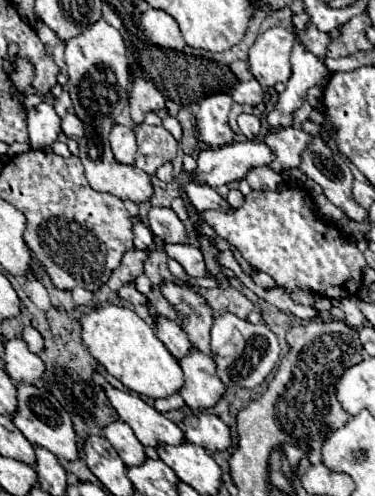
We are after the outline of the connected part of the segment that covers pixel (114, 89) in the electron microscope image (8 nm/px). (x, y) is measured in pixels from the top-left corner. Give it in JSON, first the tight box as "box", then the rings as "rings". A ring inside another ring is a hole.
{"box":[64,19,152,203],"rings":[[[104,19],[94,23],[86,33],[70,39],[66,43],[64,61],[68,65],[68,93],[72,99],[74,115],[84,123],[84,137],[78,141],[80,161],[86,171],[86,179],[92,189],[102,193],[112,193],[120,199],[130,199],[134,203],[144,203],[152,197],[150,175],[134,165],[118,163],[112,155],[108,133],[114,125],[114,119],[120,115],[128,103],[128,49],[118,29],[110,27]]]}

